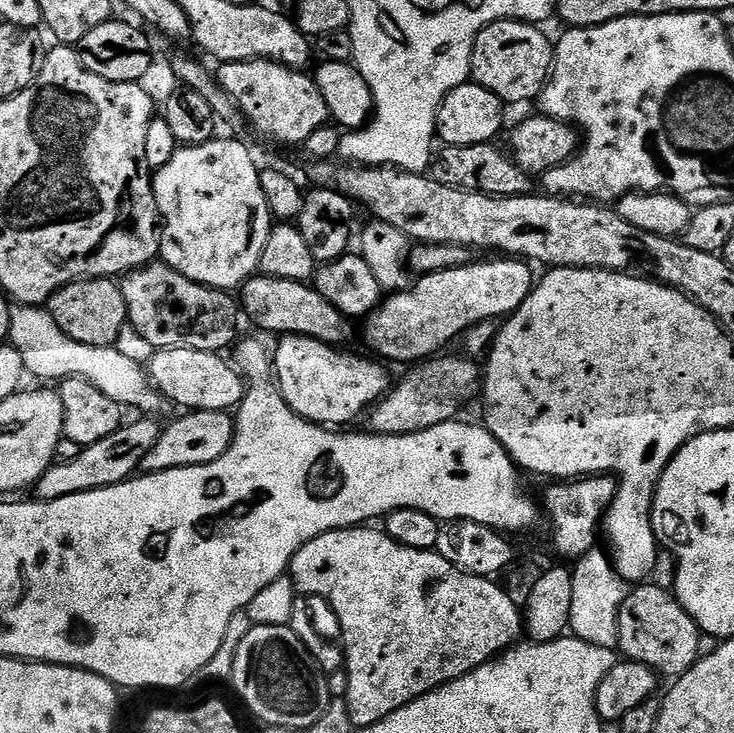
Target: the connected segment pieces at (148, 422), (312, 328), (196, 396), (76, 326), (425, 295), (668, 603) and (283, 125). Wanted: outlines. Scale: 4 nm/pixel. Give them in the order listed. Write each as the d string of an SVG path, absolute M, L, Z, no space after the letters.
M140 419L144 420L136 420L133 424L125 423L114 434L110 434L110 438L102 438L102 442L94 442L89 448L82 448L78 458L64 463L52 463L46 474L42 474L40 481L34 485L35 499L40 502L57 500L70 494L82 494L95 488L114 486L124 480L133 479L137 475L142 458L150 454L162 431L161 425L152 421L155 419Z
M257 274L245 282L242 289L242 308L252 315L259 331L264 334L295 334L297 336L312 336L323 344L344 346L352 336L349 317L340 315L315 287L299 280L287 280L277 276Z
M156 350L152 360L146 365L146 371L152 378L165 401L174 403L180 410L201 412L202 410L218 410L228 412L239 408L246 381L231 363L224 361L225 357L218 352L206 350Z
M112 278L76 280L64 288L59 288L46 307L52 313L54 322L58 322L58 326L67 336L86 346L113 347L118 342L122 328L128 324L126 298L120 284Z
M500 259L504 260L484 260L481 264L469 262L450 270L430 272L419 279L421 281L416 288L412 286L407 290L393 291L389 295L392 297L389 300L387 297L380 307L374 309L363 321L365 342L373 344L385 361L397 360L400 364L408 364L404 366L412 366L443 353L447 349L444 347L455 336L463 337L469 330L485 322L496 322L515 314L522 302L526 302L526 298L532 293L534 275L532 276L531 270L528 269L531 267L523 259Z
M644 582L633 587L622 602L622 610L618 614L618 638L620 639L618 648L621 653L624 651L623 655L627 659L652 668L661 677L675 678L686 674L686 670L693 668L696 661L700 659L702 633L694 618L690 618L690 614L686 614L686 610L676 601L675 595L669 589L667 592L666 589L652 583Z
M263 58L258 60L243 60L242 62L224 62L219 65L220 72L218 71L218 83L221 88L224 88L228 94L232 96L232 99L236 101L236 105L242 116L245 116L262 135L268 140L273 140L276 144L298 144L298 146L304 146L307 139L319 128L327 125L330 120L328 113L328 106L326 104L326 98L322 96L322 90L318 90L315 79L307 71L298 68L288 68L285 64L279 64L276 60L265 60Z

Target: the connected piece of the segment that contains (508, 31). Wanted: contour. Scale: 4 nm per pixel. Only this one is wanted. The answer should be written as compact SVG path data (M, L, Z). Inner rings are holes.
M495 20L490 26L486 26L474 41L472 51L472 75L471 79L481 84L486 90L490 90L505 105L524 104L527 100L535 101L552 75L552 61L554 59L554 44L544 33L543 27L528 24L525 20Z

